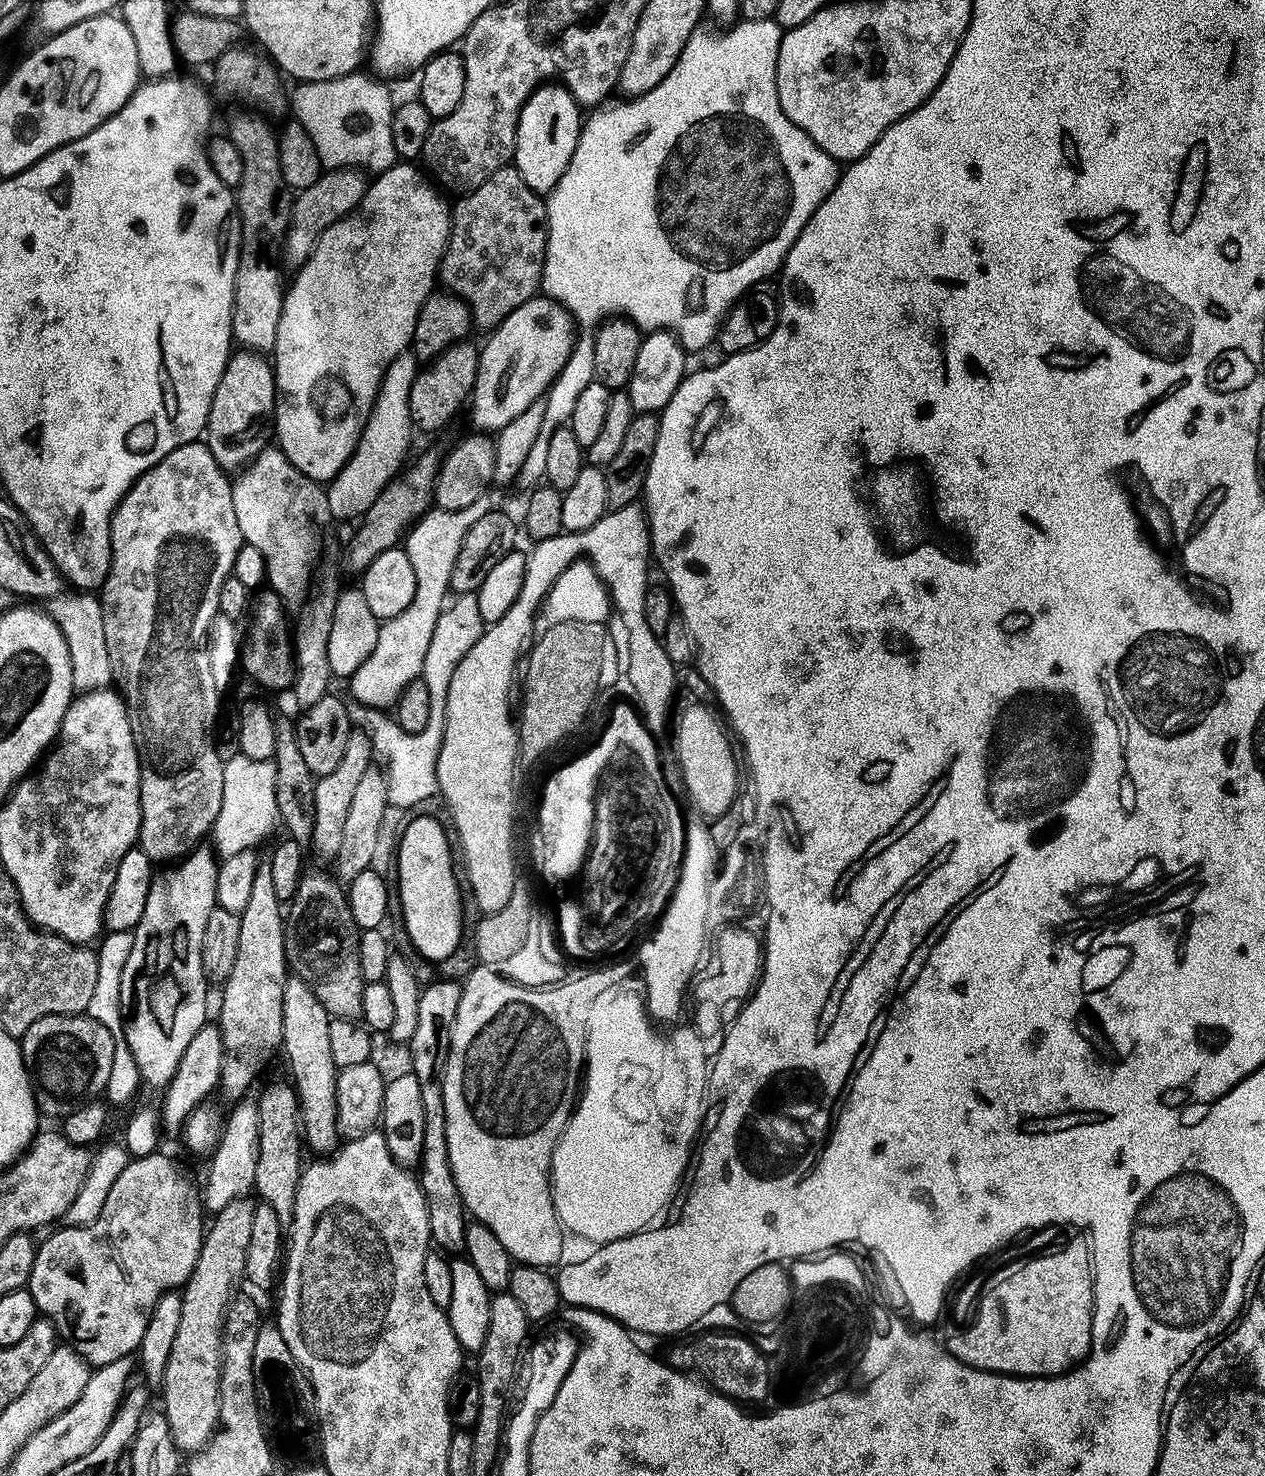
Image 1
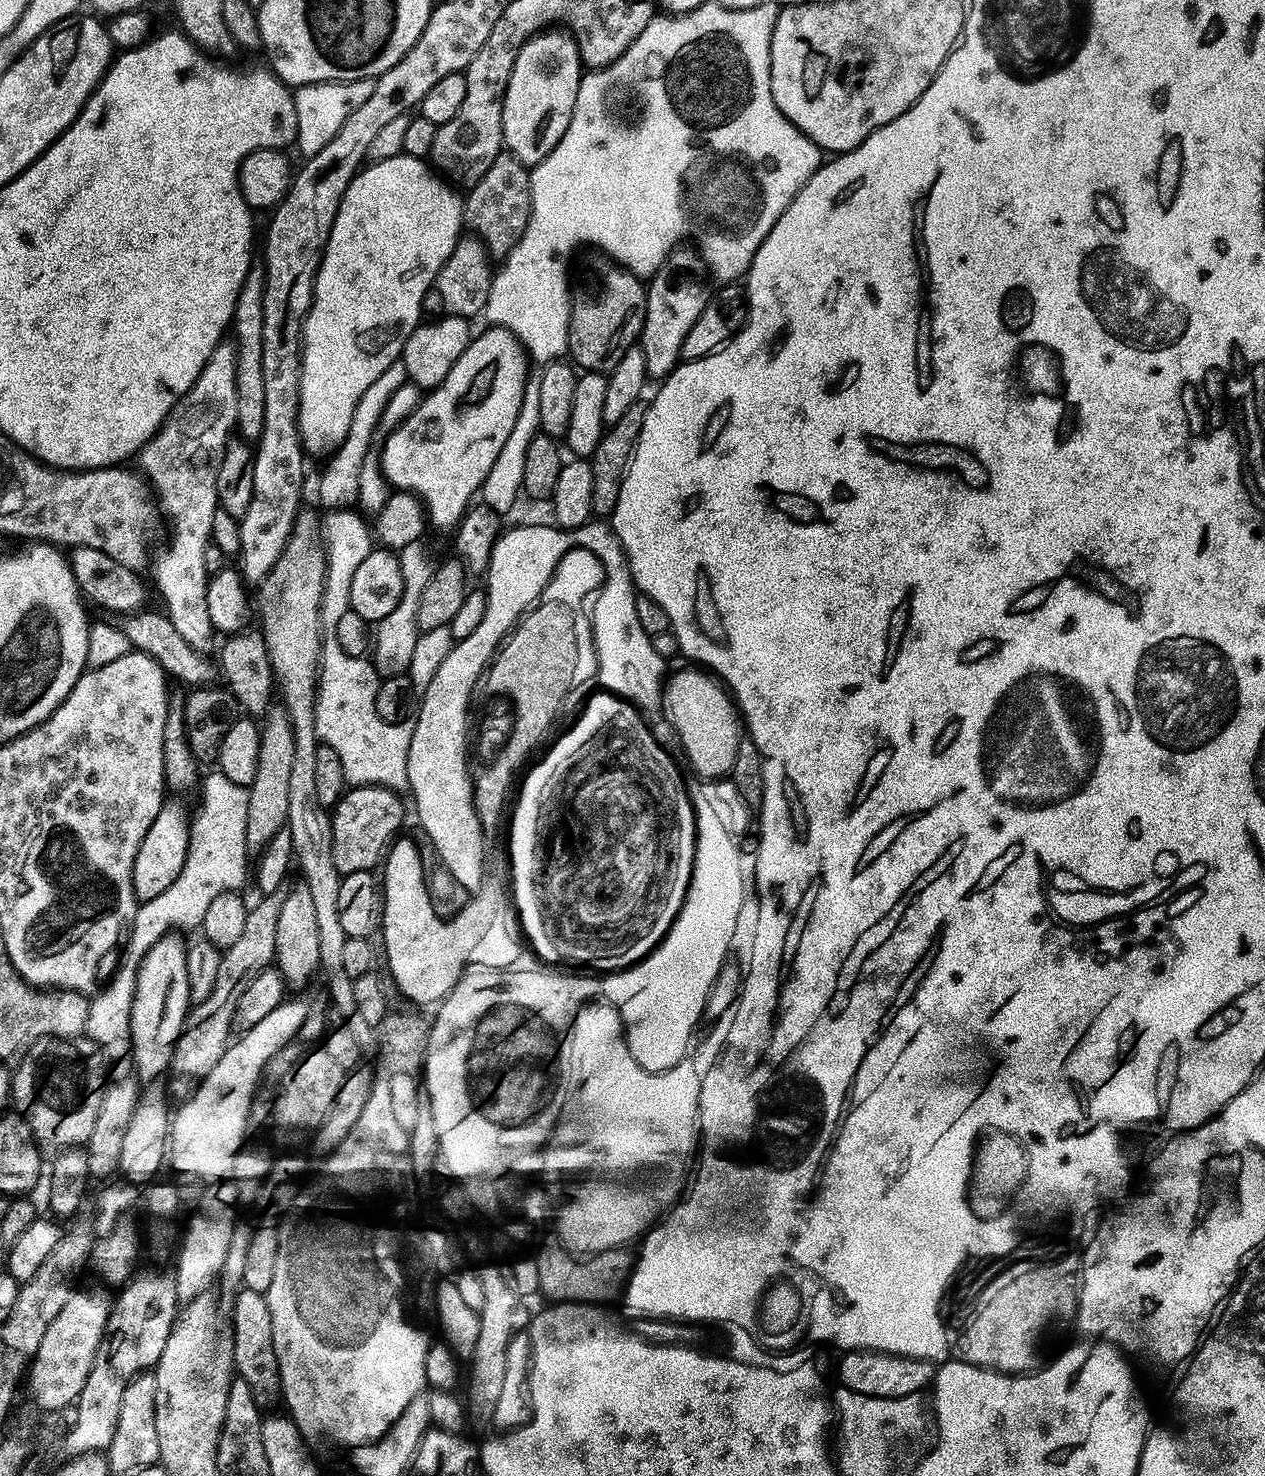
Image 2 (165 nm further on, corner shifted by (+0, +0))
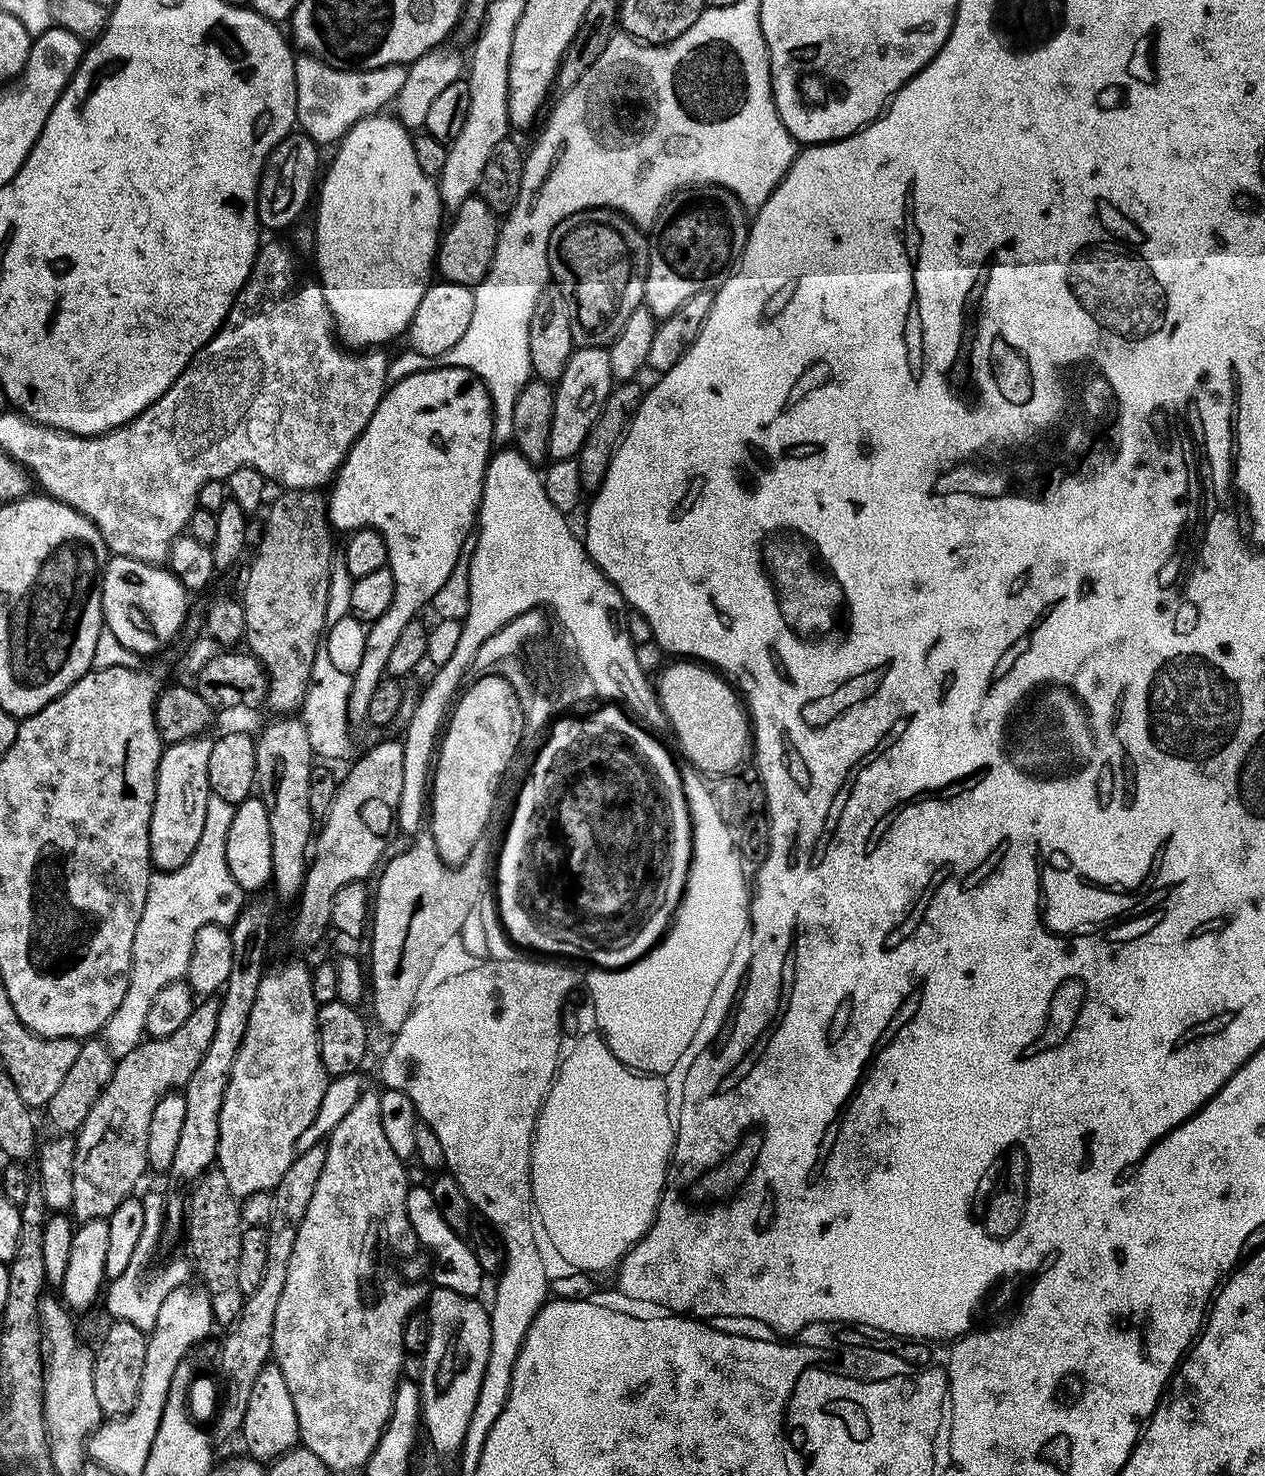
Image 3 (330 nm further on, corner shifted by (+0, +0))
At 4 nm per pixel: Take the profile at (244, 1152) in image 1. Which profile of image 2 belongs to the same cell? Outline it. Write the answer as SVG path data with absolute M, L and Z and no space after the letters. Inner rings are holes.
M228 1182L217 1183L214 1190L216 1193L189 1218L188 1229L185 1232L183 1229L182 1239L178 1244L174 1279L176 1299L180 1302L190 1301L198 1294L209 1291L213 1287L214 1281L219 1277L223 1268L223 1259L226 1258L230 1238L234 1233L238 1213L232 1209L232 1203L237 1203L238 1193L235 1187Z

